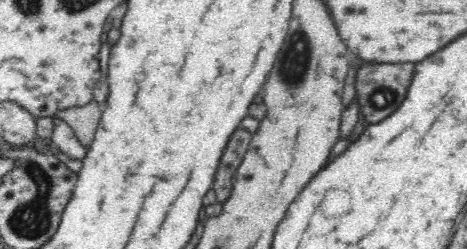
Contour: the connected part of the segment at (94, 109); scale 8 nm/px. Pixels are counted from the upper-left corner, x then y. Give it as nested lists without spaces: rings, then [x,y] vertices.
[[[93,100],[84,106],[75,105],[71,109],[59,110],[54,117],[67,123],[83,146],[89,148],[103,114],[103,104]]]

